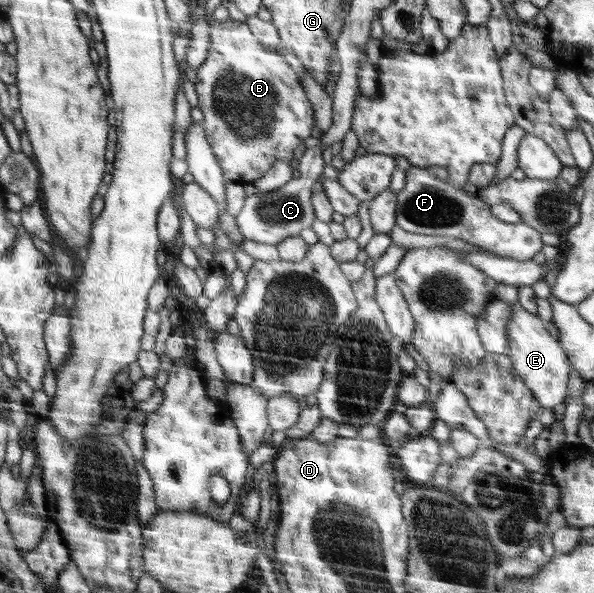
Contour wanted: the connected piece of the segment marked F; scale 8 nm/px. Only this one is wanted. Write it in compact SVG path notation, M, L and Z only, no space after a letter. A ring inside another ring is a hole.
M411 167L406 173L407 181L401 193L396 194L396 224L419 235L439 235L457 238L493 255L519 261L533 260L533 255L541 251L541 232L528 223L507 223L491 211L491 205L476 193L465 193L455 189L453 184L445 183L428 173L427 168Z

